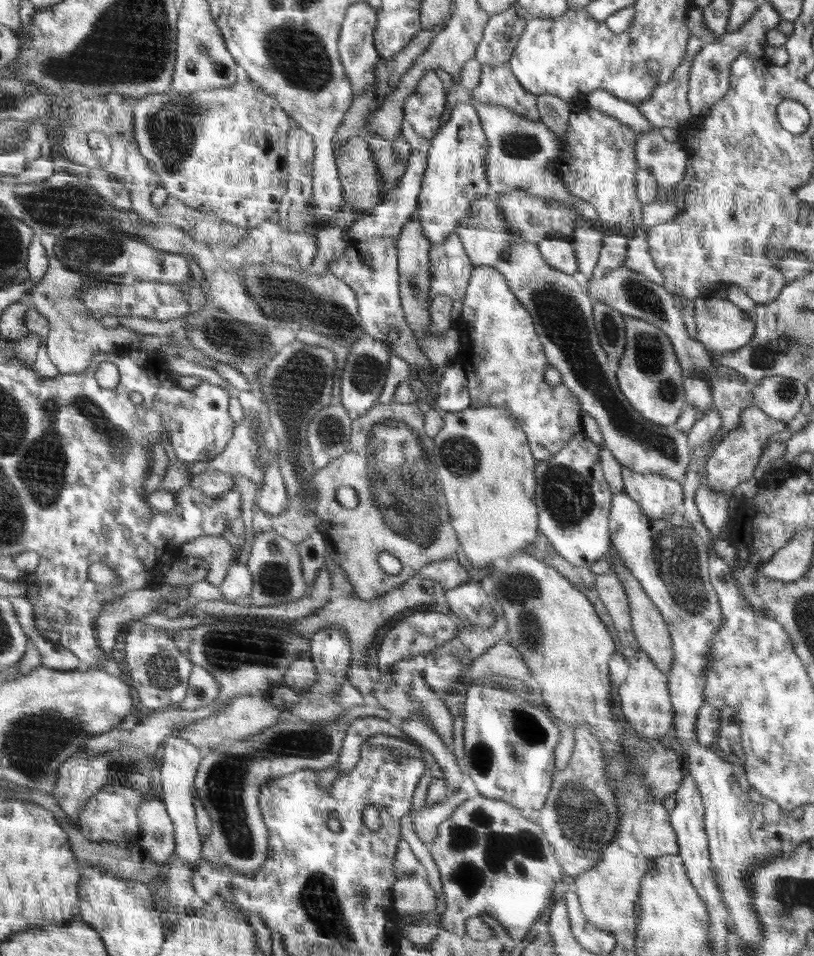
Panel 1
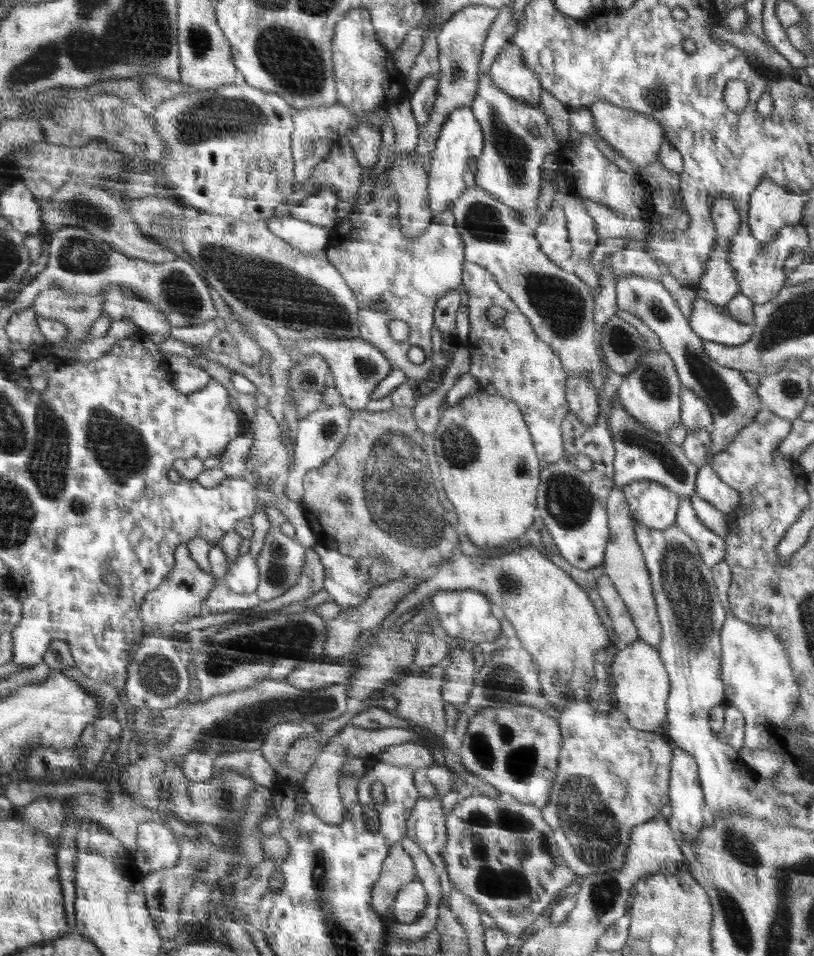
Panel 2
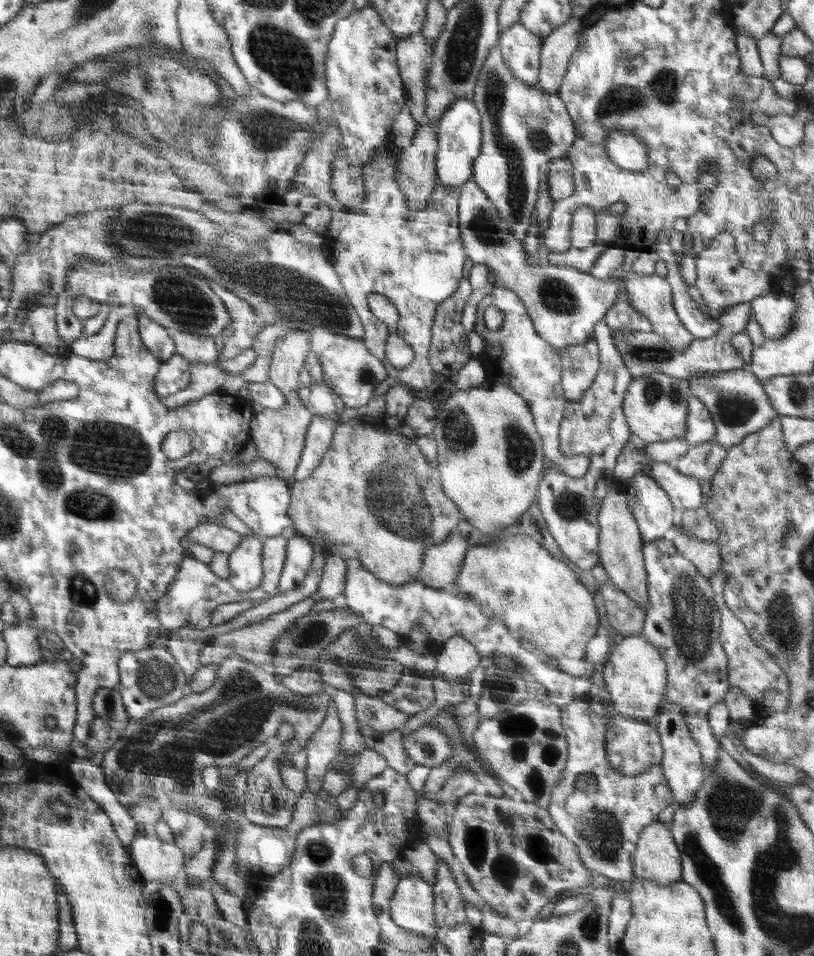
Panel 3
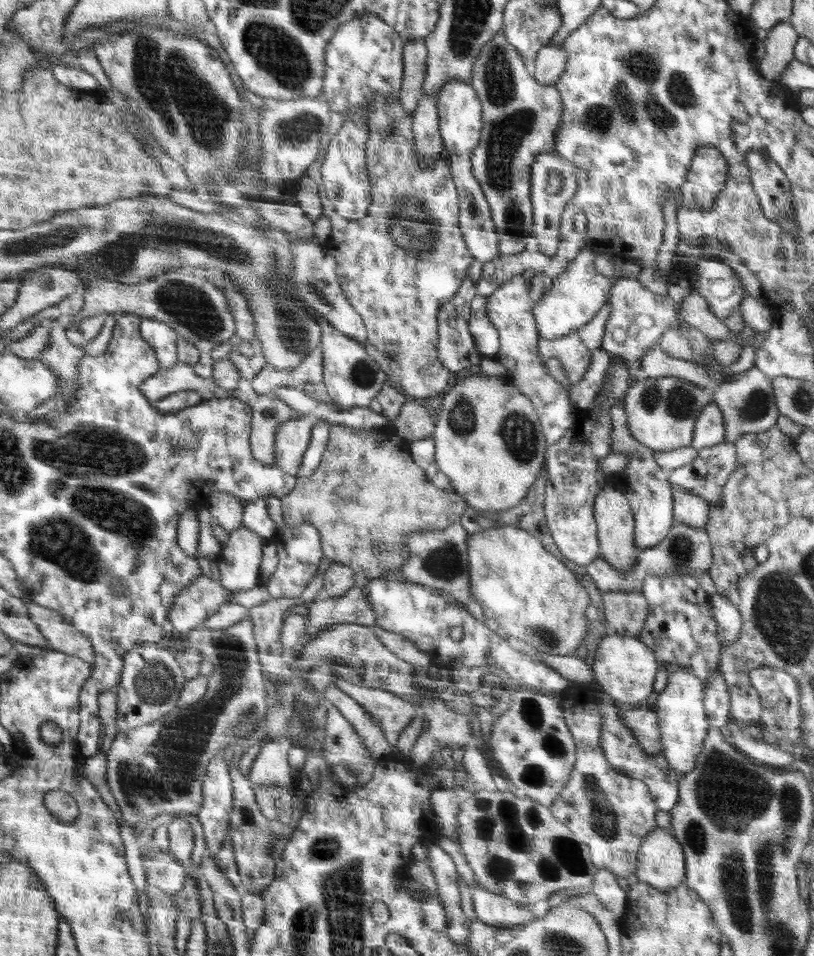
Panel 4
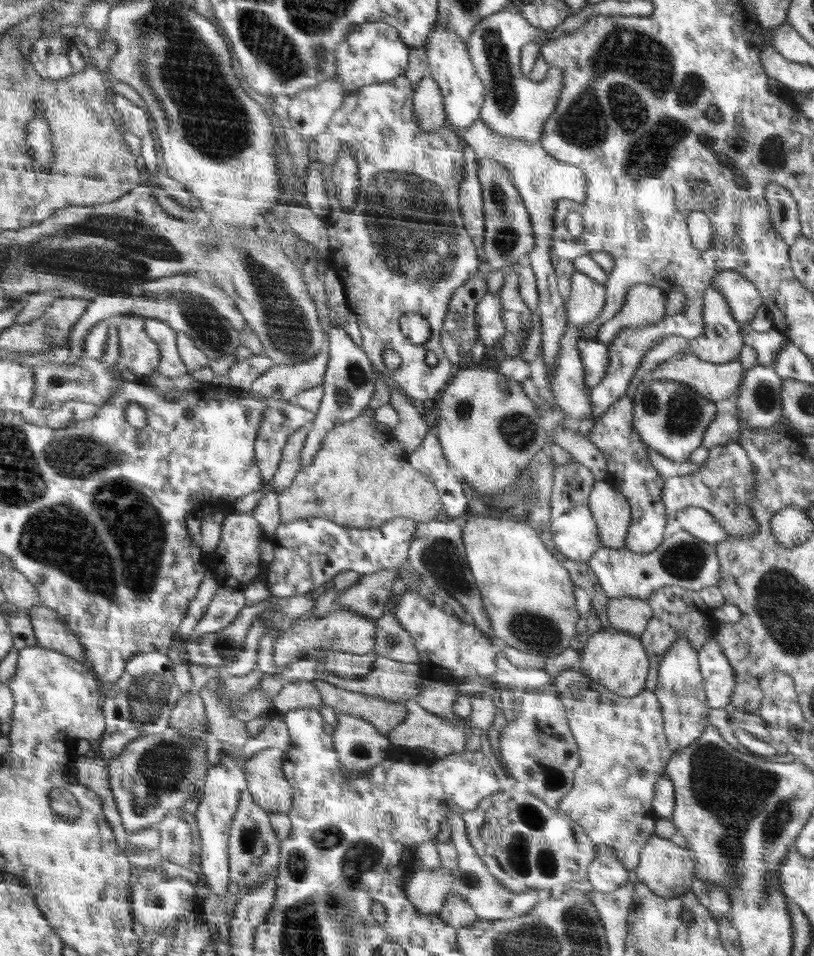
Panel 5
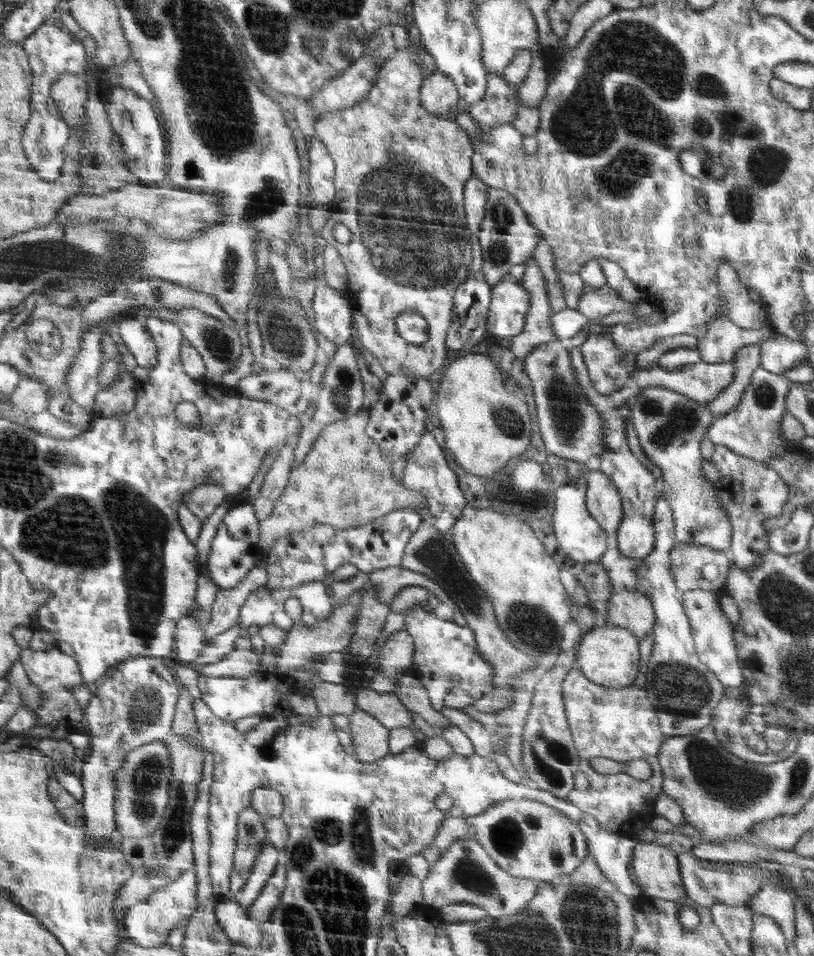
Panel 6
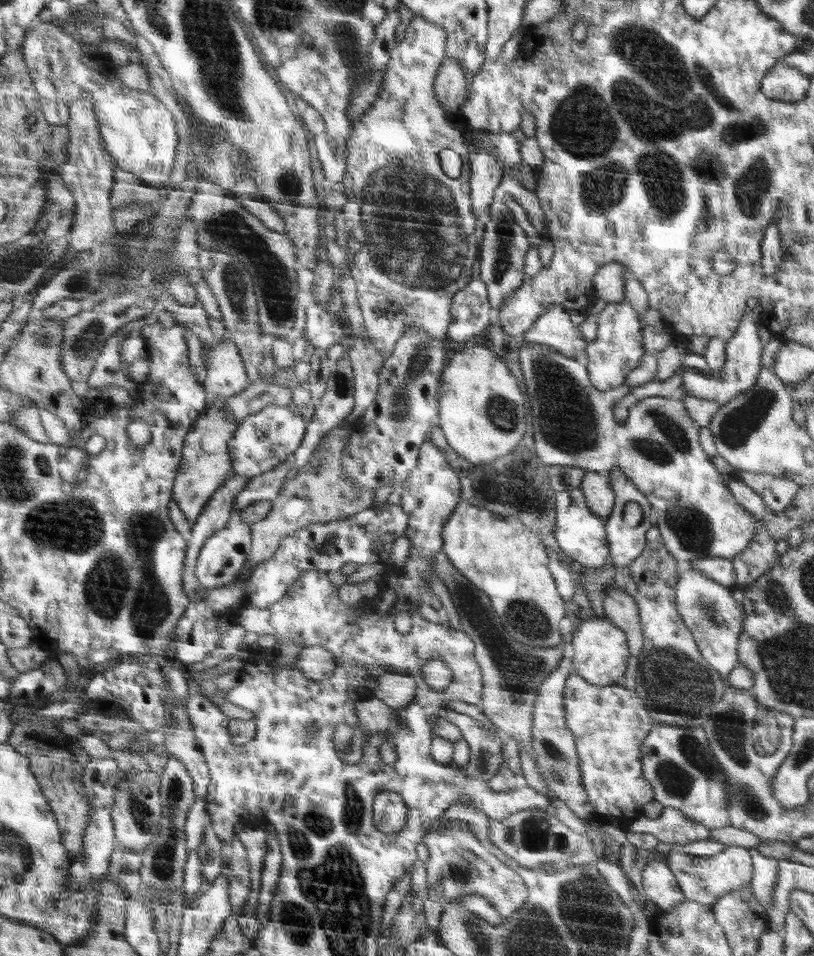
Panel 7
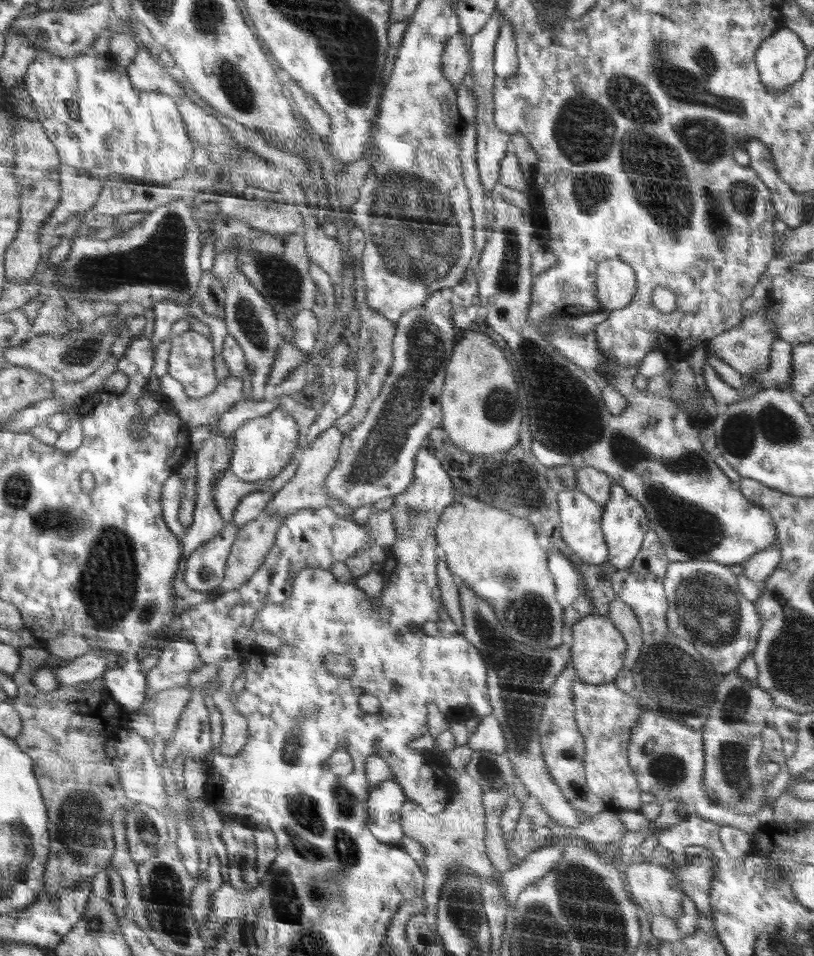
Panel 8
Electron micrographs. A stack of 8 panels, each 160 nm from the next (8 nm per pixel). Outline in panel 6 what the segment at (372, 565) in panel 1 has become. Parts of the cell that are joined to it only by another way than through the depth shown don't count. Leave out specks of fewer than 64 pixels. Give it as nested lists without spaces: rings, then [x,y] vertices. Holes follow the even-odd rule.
[[[360,410],[356,414],[348,415],[345,419],[333,422],[326,432],[322,432],[322,440],[313,444],[314,452],[310,453],[310,460],[306,464],[299,464],[289,474],[289,481],[282,494],[273,501],[274,512],[259,523],[259,548],[266,555],[283,536],[292,532],[302,532],[322,523],[345,529],[370,520],[378,519],[394,510],[412,508],[417,511],[419,504],[427,507],[426,497],[420,490],[407,488],[402,481],[392,478],[392,462],[386,462],[381,457],[381,448],[365,433],[369,424],[369,411]]]

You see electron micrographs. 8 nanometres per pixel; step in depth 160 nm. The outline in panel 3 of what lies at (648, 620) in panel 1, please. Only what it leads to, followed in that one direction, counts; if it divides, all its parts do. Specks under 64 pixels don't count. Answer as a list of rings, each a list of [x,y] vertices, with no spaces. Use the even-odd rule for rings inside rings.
[[[612,487],[605,494],[598,514],[599,526],[599,564],[608,573],[609,579],[616,588],[623,590],[632,600],[643,606],[647,611],[647,572],[644,566],[644,542],[633,514],[630,513],[627,498]]]

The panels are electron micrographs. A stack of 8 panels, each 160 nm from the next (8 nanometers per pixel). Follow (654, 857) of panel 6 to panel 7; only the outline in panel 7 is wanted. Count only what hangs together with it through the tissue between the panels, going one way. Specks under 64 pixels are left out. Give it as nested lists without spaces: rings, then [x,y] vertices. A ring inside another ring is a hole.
[[[651,857],[640,876],[651,906],[657,905],[660,909],[670,910],[686,900],[666,859],[656,860]]]

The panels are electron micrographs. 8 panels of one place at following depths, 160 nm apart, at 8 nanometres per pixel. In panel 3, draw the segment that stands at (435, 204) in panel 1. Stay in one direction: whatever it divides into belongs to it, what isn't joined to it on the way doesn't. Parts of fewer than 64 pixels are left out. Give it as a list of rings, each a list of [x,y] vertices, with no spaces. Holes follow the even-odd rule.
[[[459,98],[452,102],[436,124],[436,170],[438,183],[444,186],[461,186],[473,175],[474,159],[481,151],[481,116],[471,100]]]

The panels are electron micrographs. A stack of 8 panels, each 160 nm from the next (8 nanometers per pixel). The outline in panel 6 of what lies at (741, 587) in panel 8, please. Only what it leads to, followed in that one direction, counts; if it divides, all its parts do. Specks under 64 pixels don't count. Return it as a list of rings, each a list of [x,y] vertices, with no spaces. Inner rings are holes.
[[[709,590],[683,591],[680,595],[692,629],[698,658],[716,675],[724,689],[739,687],[744,677],[738,662],[732,626],[740,618],[739,608],[732,602],[732,598],[724,595],[718,600]]]

